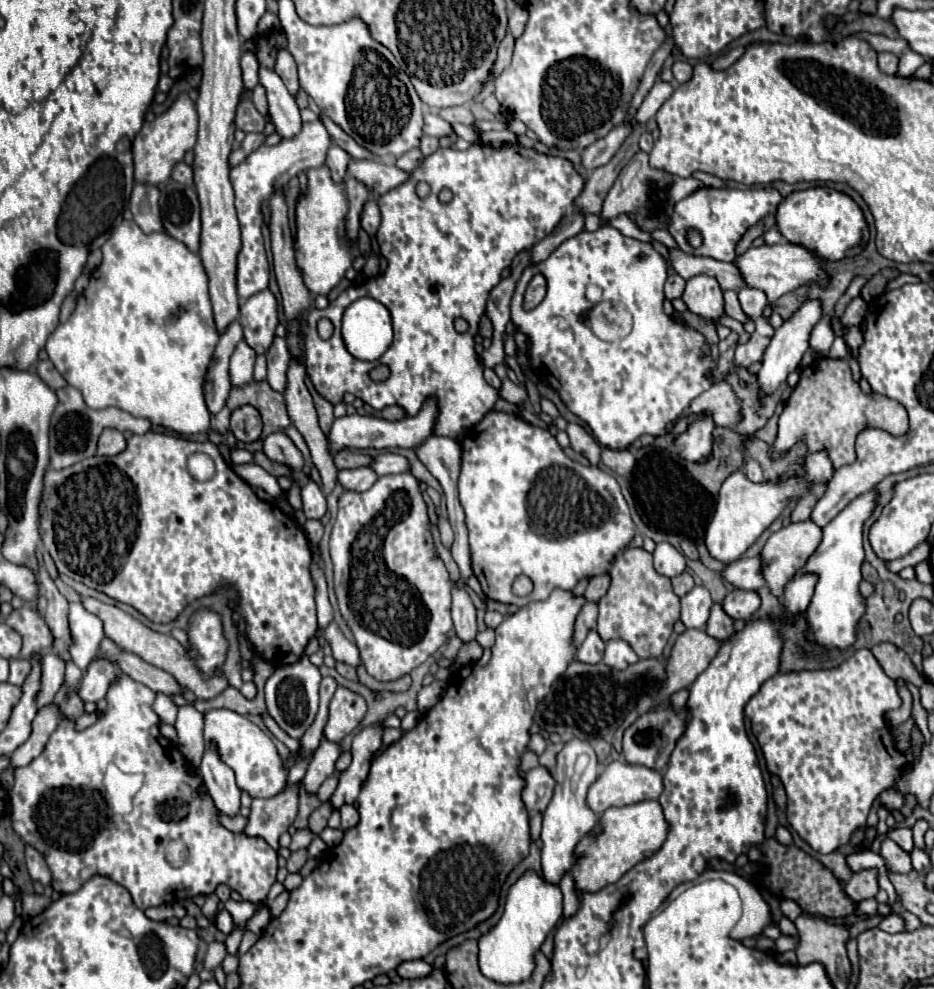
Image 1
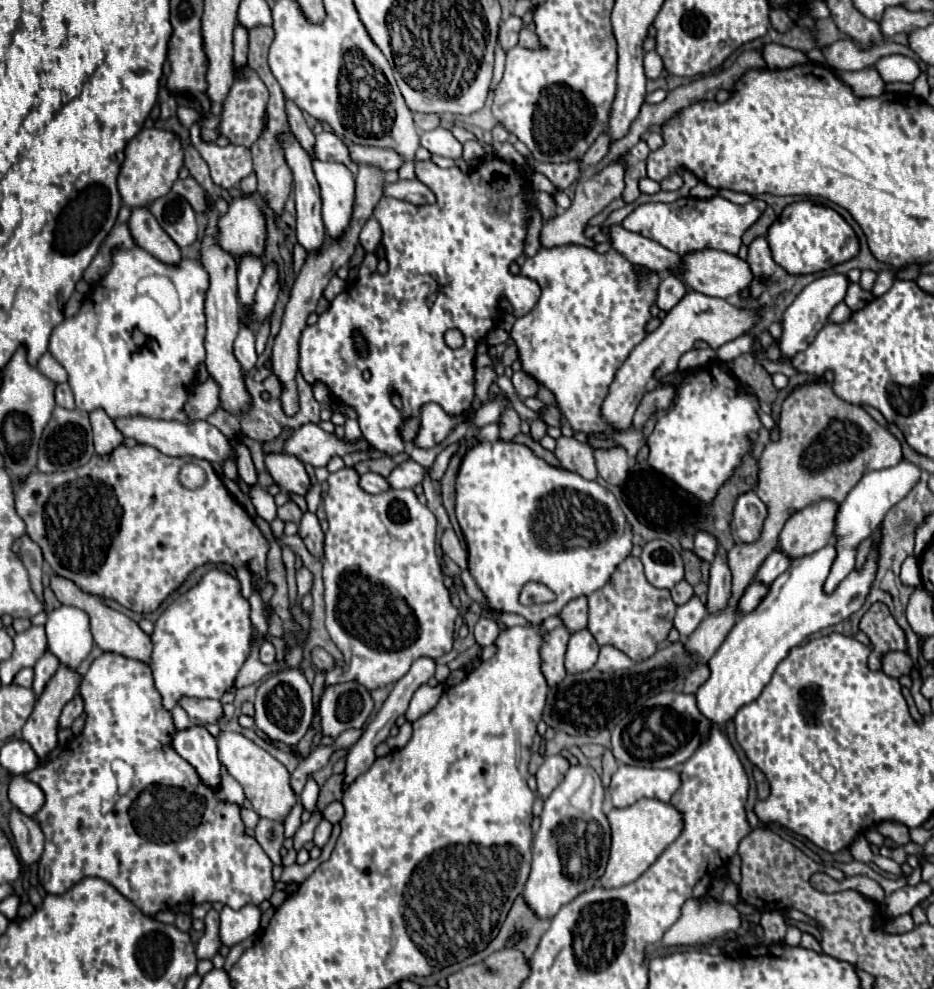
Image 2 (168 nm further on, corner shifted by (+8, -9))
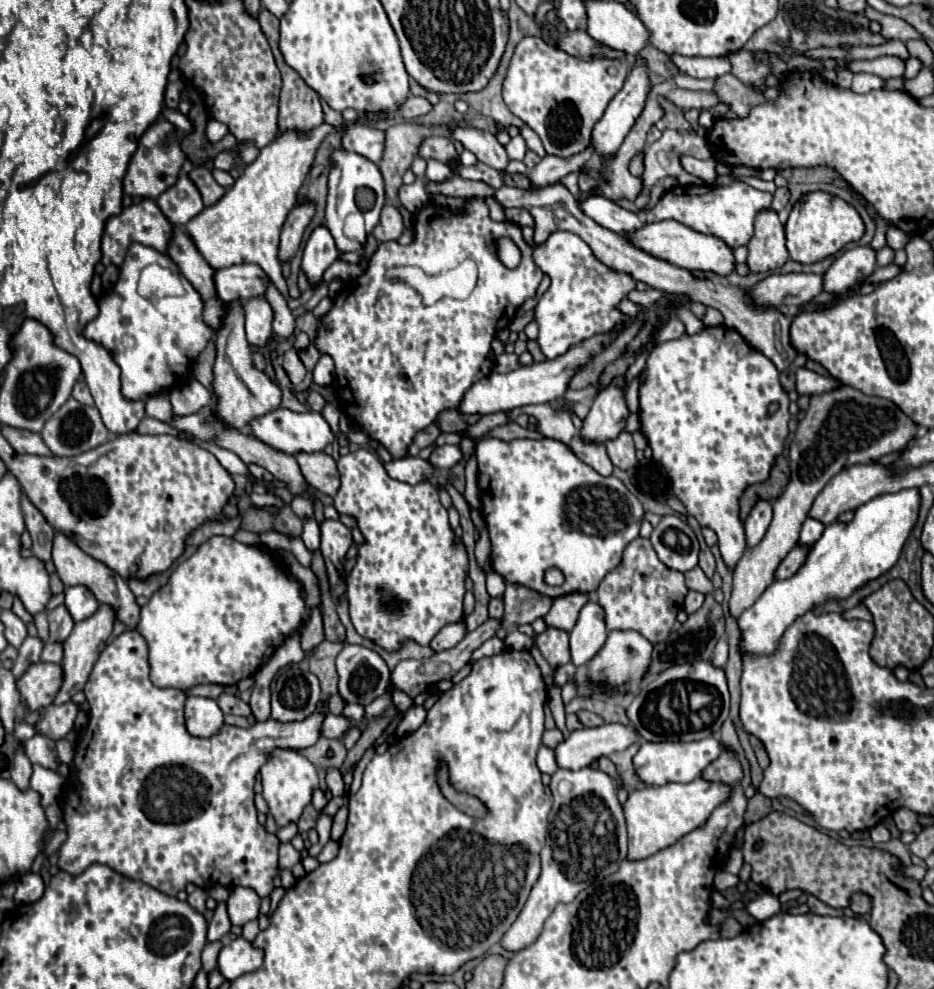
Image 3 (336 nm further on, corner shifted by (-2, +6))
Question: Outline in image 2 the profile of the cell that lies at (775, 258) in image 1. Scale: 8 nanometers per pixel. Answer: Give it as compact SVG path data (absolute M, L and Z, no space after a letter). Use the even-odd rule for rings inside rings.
M699 250L683 256L683 280L691 290L727 300L729 296L741 294L753 284L753 270L749 268L747 260L741 260L739 256L719 250Z

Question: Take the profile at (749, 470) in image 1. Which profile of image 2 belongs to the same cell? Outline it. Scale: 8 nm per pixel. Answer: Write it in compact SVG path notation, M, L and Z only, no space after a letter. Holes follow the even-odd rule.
M753 490L737 498L737 504L733 510L733 528L741 542L745 544L755 542L759 538L759 530L765 518L767 518L767 508Z

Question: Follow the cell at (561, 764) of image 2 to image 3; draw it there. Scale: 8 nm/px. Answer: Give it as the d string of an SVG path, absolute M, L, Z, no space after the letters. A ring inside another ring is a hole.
M605 723L601 727L581 727L569 733L557 747L557 763L563 769L583 769L597 761L601 755L623 751L629 745L641 741L639 733L631 725Z

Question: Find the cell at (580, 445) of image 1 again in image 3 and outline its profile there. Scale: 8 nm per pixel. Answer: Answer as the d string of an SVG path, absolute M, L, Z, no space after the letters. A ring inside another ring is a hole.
M575 435L573 441L569 443L569 447L583 463L593 467L599 475L607 477L607 475L613 473L613 465L611 465L611 459L607 457L605 445L595 445L595 443L583 441L579 435Z

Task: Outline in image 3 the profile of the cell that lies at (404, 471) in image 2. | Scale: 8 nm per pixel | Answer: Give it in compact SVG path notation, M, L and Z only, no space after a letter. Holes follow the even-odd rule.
M443 445L443 447L433 449L429 463L435 465L437 469L451 469L453 465L461 461L461 457L463 457L461 445Z

